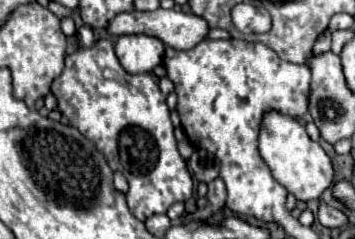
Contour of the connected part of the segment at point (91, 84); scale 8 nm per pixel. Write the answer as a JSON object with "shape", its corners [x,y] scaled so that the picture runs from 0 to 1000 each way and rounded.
{"shape":[[[276,167],[259,201],[225,201],[186,234],[186,285],[152,335],[146,385],[163,410],[163,460],[197,502],[197,527],[214,527],[242,577],[254,577],[254,594],[265,594],[321,720],[344,720],[355,736],[366,770],[355,837],[366,887],[389,921],[462,895],[490,845],[518,845],[541,820],[541,736],[496,619],[468,402],[451,385],[445,343],[423,310],[361,310],[338,276],[310,167]]]}

